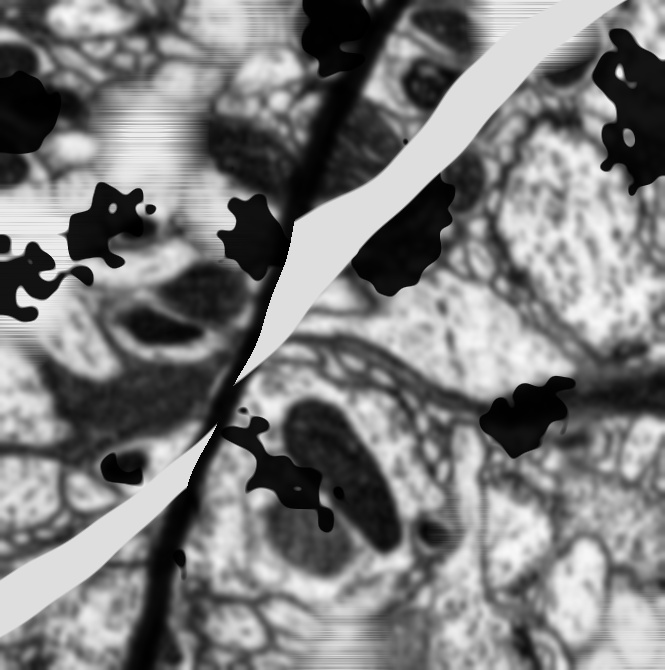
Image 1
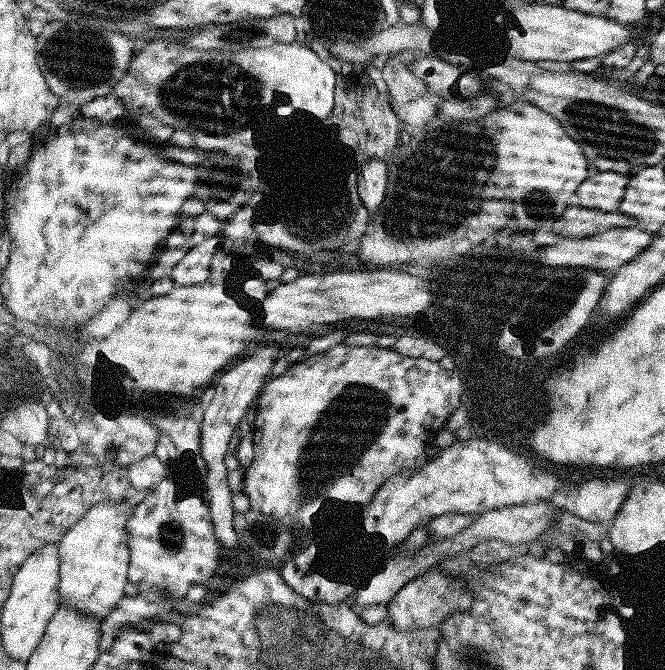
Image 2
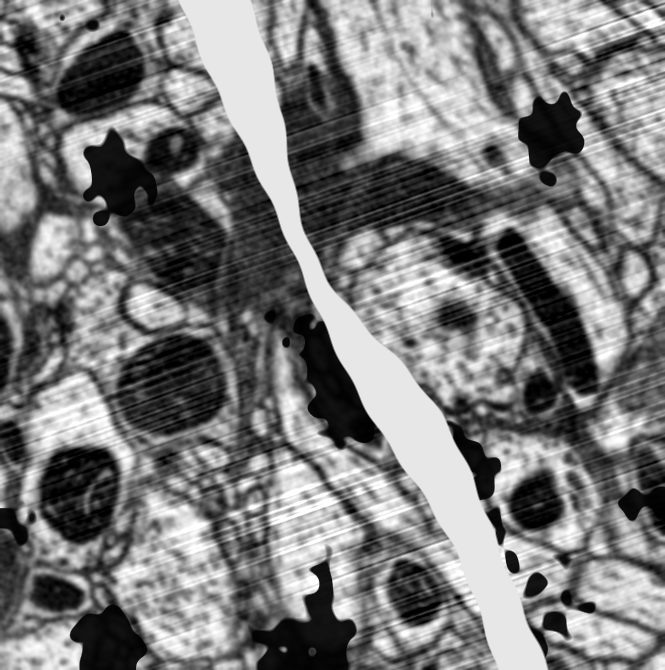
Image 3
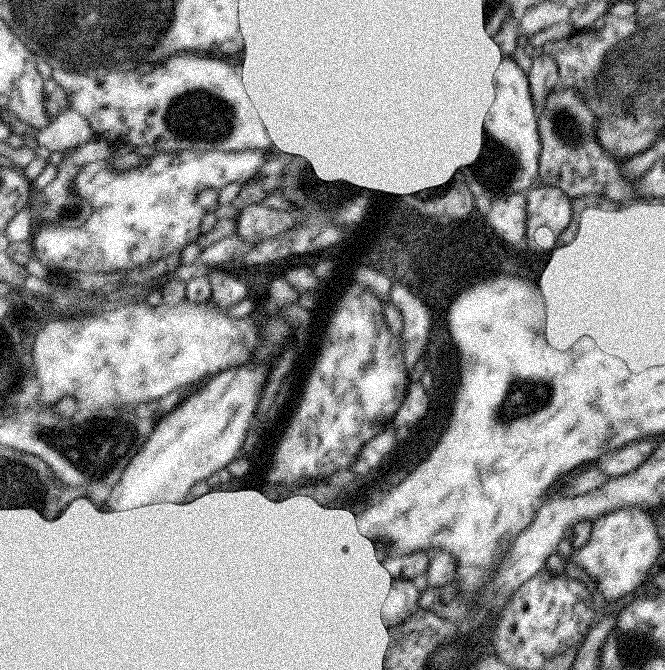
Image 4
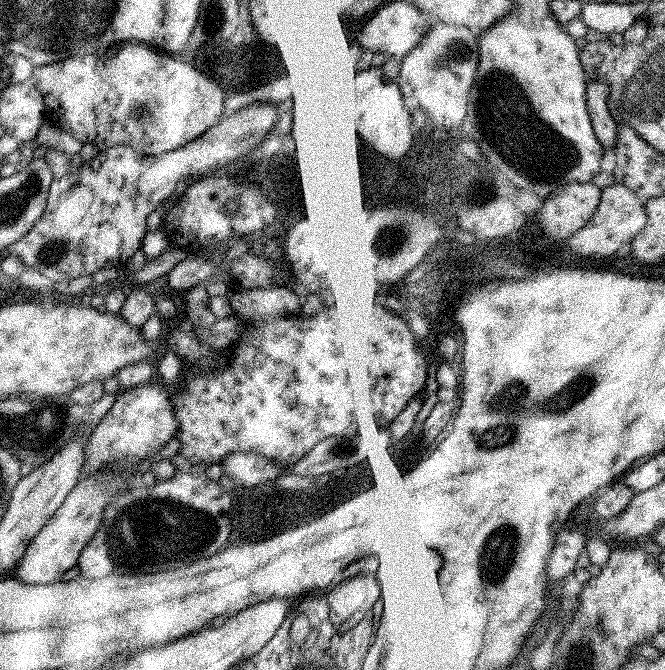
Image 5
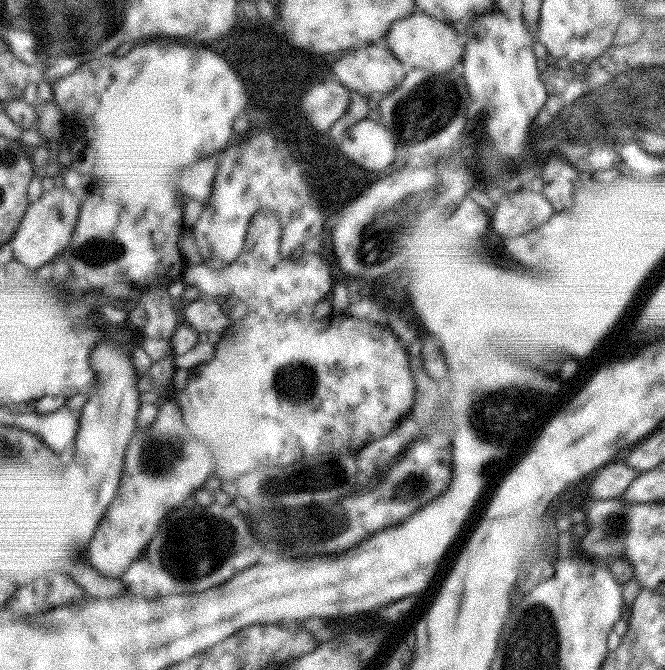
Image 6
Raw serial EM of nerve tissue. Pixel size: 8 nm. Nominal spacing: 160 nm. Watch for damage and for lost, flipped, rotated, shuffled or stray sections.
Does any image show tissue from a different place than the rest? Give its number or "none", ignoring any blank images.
none

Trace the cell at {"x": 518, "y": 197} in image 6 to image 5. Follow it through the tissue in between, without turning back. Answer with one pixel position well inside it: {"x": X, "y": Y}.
{"x": 568, "y": 212}

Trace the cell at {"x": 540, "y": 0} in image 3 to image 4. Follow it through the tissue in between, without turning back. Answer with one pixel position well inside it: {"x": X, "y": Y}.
{"x": 622, "y": 545}

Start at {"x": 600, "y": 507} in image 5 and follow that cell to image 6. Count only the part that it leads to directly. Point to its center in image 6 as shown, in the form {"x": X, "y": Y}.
{"x": 610, "y": 484}

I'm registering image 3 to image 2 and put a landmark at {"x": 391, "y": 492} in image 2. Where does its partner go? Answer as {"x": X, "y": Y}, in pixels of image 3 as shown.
{"x": 533, "y": 273}

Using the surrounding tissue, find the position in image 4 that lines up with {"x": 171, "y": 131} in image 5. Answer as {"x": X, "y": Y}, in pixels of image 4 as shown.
{"x": 231, "y": 131}

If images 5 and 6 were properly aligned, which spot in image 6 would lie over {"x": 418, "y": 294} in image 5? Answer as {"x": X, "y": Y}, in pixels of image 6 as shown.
{"x": 402, "y": 297}

